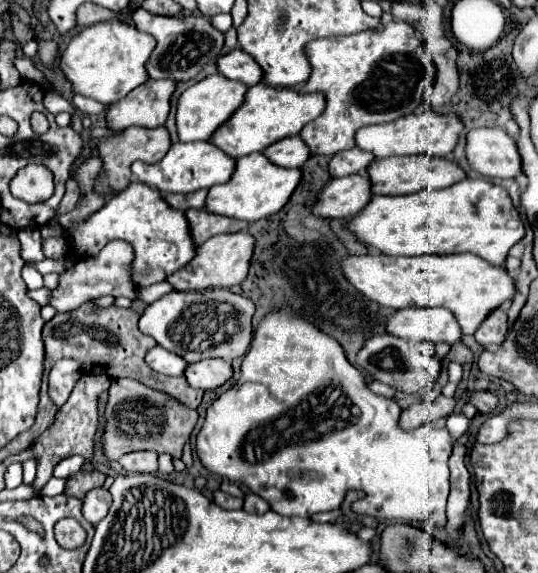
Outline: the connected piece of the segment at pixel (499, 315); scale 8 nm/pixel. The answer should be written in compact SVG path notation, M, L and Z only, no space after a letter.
M499 307L487 315L481 327L475 331L475 341L481 347L499 347L507 335L507 313Z

